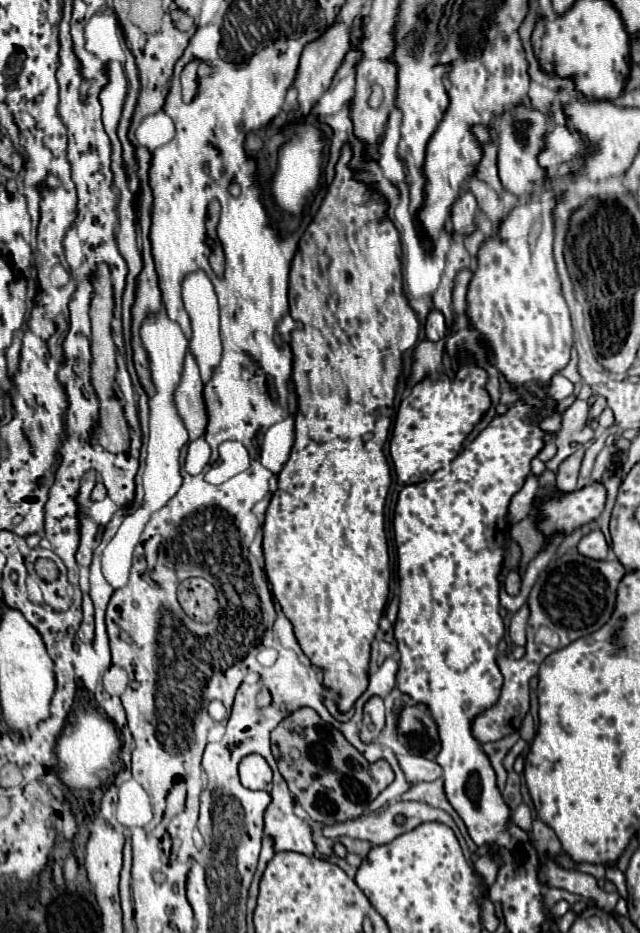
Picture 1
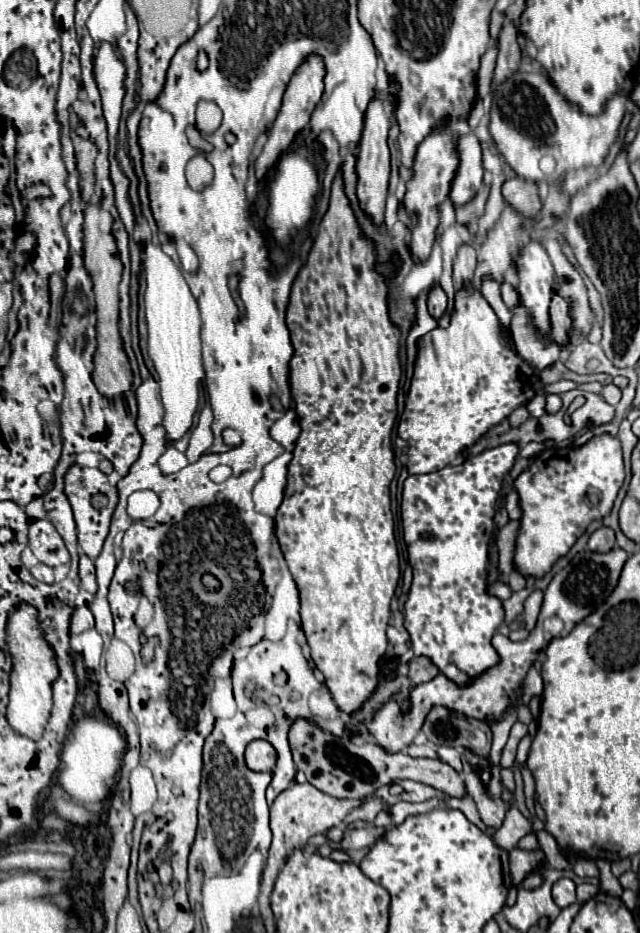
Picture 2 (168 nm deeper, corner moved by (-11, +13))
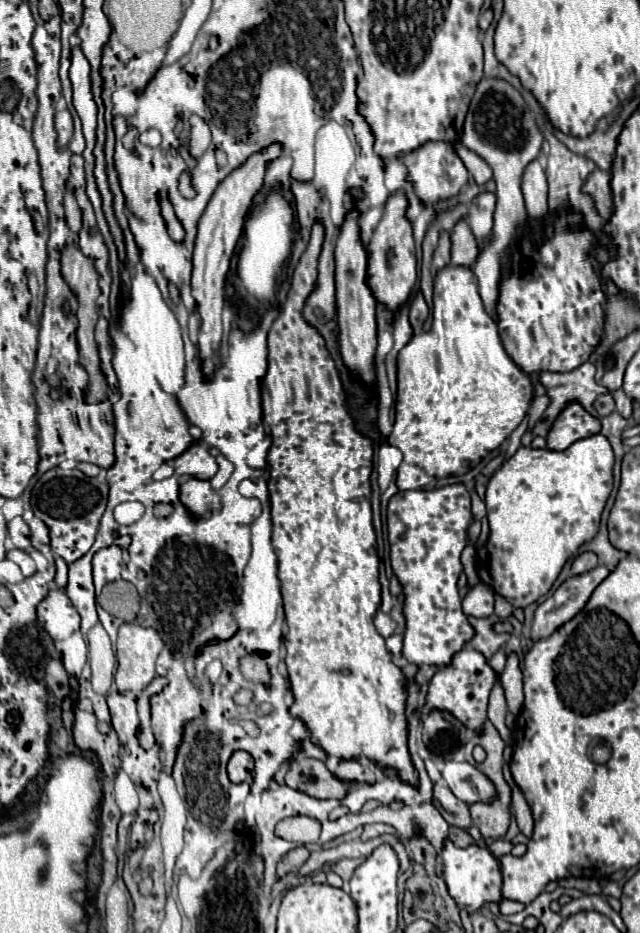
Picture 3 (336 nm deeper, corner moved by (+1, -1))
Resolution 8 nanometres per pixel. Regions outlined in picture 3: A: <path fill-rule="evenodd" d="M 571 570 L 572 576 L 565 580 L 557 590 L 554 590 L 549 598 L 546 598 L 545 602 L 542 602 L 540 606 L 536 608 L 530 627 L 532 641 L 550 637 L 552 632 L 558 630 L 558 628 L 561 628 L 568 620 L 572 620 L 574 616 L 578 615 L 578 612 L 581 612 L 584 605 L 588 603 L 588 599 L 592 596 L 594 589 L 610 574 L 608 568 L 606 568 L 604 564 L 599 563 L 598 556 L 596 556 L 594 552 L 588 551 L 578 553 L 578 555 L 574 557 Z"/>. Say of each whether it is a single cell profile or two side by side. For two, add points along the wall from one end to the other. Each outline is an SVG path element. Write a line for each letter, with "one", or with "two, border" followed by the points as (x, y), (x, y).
A: two, border (598, 562), (588, 571), (572, 575)

